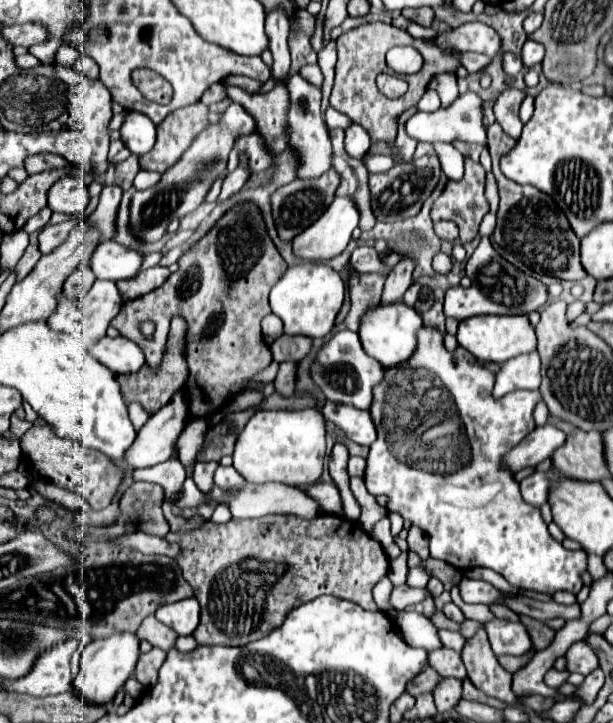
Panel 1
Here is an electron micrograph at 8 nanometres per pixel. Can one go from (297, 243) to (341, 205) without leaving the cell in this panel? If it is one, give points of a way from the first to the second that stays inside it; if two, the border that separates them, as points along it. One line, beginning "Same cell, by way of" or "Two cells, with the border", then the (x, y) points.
Same cell, by way of (324, 233)

